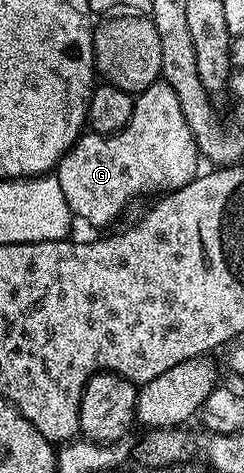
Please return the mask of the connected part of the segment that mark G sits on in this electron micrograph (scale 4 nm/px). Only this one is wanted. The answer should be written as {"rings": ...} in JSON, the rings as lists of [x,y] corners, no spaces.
{"rings":[[[165,82],[151,84],[142,94],[142,99],[134,106],[134,114],[130,114],[130,122],[122,130],[112,136],[99,136],[97,132],[89,131],[81,135],[72,145],[71,150],[60,159],[54,169],[58,178],[58,186],[62,186],[62,194],[66,197],[66,206],[70,206],[73,217],[77,221],[85,220],[96,228],[104,228],[112,224],[124,212],[124,207],[131,200],[144,196],[147,192],[164,194],[186,186],[196,179],[202,155],[196,148],[194,134],[186,124],[186,117],[182,114],[178,95]]]}

